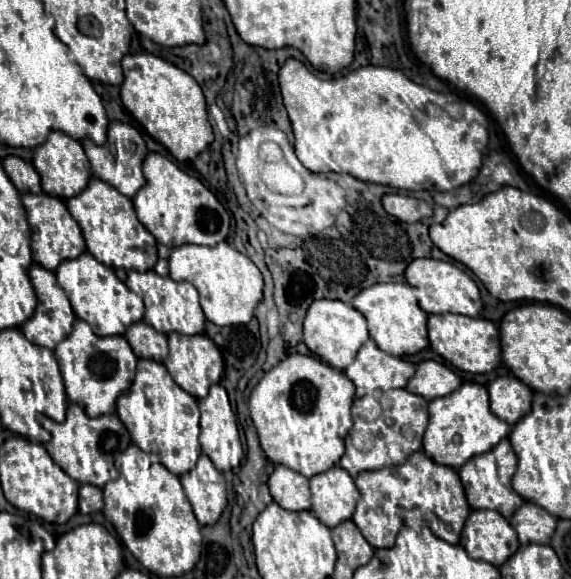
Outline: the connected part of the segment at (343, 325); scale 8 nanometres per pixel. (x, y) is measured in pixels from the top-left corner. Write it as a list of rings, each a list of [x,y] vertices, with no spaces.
[[[316,299],[312,307],[308,307],[304,319],[304,343],[310,351],[322,357],[328,365],[336,369],[346,369],[348,363],[356,357],[358,349],[370,339],[366,319],[360,311],[356,311],[350,303],[340,303],[338,299]]]

